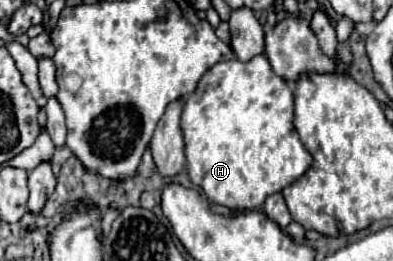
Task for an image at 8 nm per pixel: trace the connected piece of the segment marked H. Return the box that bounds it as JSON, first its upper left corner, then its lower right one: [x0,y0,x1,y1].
[182,55,312,211]

